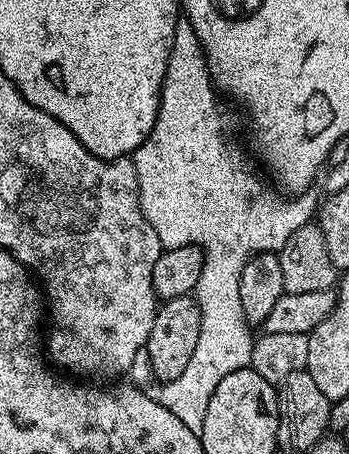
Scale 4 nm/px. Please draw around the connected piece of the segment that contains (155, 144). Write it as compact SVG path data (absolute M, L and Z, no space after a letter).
M178 19L169 51L169 65L161 87L157 121L151 134L147 134L145 141L133 151L131 159L139 178L139 206L143 210L143 218L147 218L147 222L151 222L151 230L159 234L162 249L194 245L205 255L205 265L195 289L195 299L201 308L199 342L195 346L195 354L191 354L189 364L179 378L161 384L159 388L161 404L167 406L167 410L171 410L171 414L175 414L175 418L187 426L187 430L198 434L203 430L207 402L211 402L215 386L219 386L223 378L233 376L235 370L251 365L255 336L249 333L251 325L245 320L242 299L239 298L240 275L246 261L260 252L280 252L283 246L287 246L287 238L291 238L299 226L311 220L303 205L288 204L284 195L278 194L272 187L269 189L253 173L253 164L243 149L237 148L233 152L229 145L229 132L225 129L225 116L217 99L219 93L209 76L205 51L201 49L199 38L191 30L188 20Z

